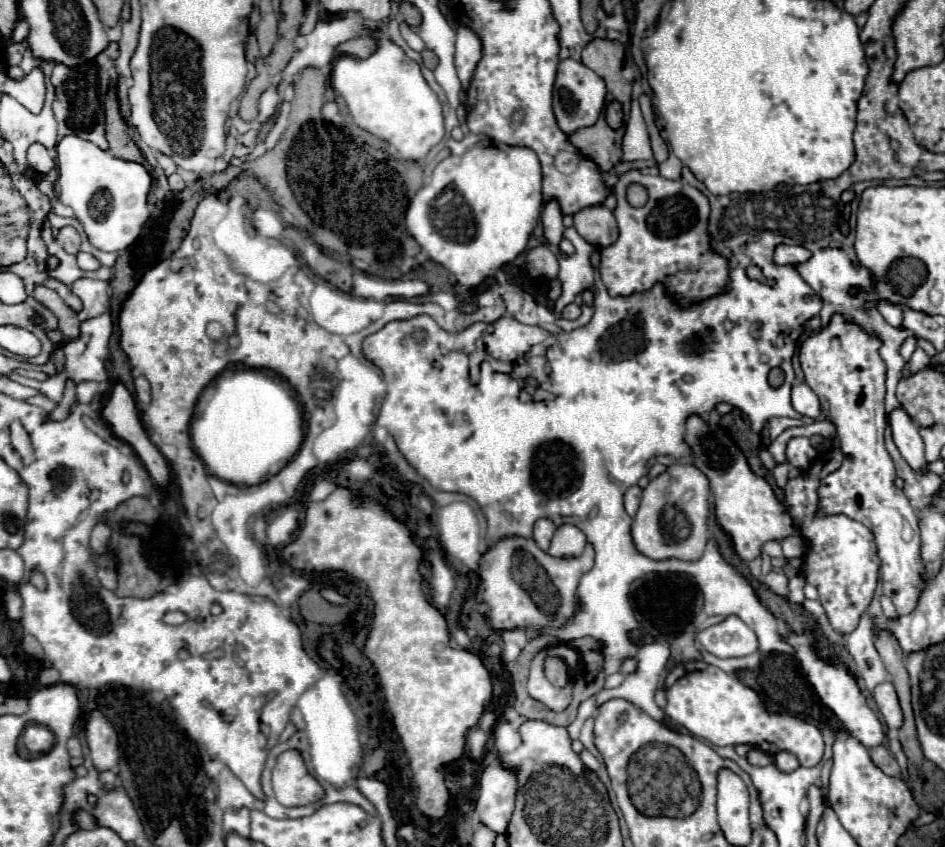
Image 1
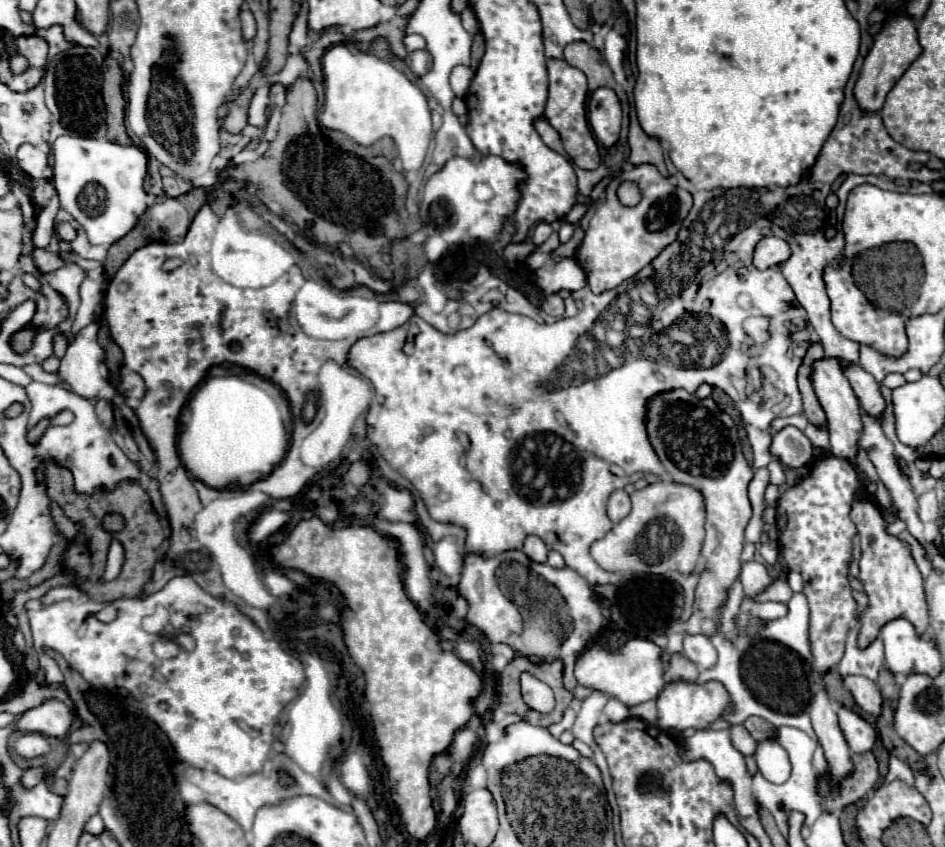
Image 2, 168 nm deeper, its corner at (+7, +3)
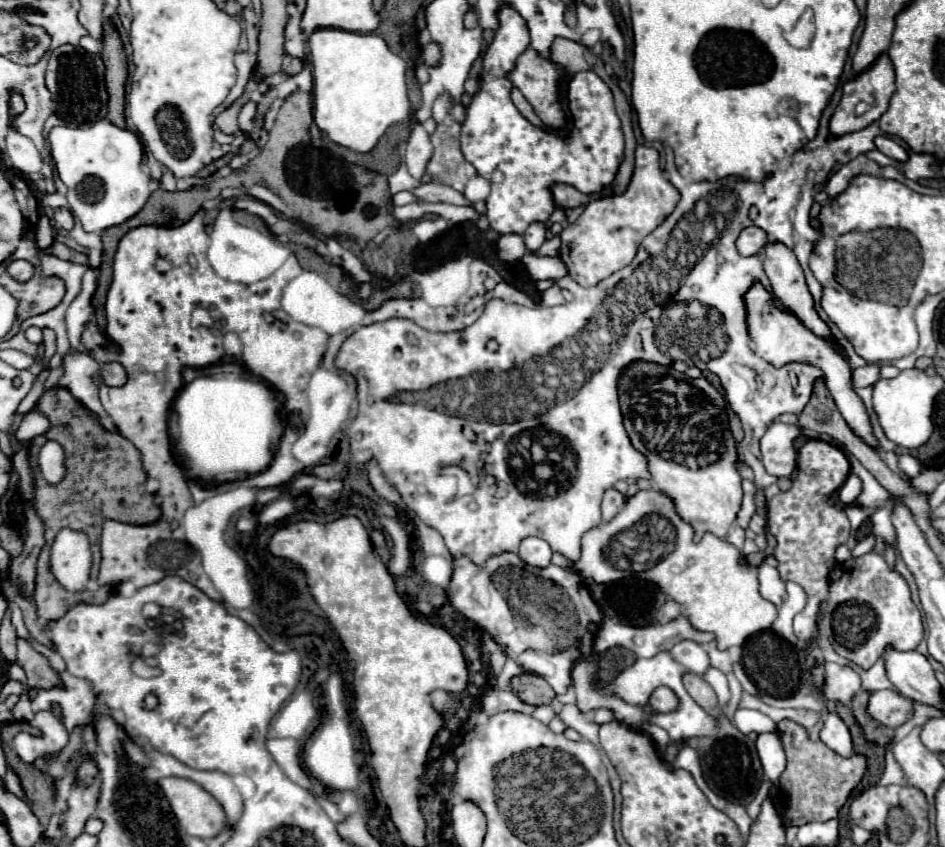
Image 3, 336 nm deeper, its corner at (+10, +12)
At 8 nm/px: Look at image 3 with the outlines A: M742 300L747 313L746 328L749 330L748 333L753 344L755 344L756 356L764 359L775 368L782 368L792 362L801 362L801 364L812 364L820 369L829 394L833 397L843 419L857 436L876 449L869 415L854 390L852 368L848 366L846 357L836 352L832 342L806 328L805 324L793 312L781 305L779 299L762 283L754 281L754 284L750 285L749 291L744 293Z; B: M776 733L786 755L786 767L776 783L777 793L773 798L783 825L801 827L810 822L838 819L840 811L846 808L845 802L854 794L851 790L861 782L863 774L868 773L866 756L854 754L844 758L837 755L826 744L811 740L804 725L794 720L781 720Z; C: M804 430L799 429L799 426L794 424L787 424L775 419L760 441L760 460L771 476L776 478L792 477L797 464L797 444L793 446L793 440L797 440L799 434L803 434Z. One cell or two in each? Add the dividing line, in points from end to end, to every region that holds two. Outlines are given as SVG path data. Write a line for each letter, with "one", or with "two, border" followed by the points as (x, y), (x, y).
A: one
B: one
C: one

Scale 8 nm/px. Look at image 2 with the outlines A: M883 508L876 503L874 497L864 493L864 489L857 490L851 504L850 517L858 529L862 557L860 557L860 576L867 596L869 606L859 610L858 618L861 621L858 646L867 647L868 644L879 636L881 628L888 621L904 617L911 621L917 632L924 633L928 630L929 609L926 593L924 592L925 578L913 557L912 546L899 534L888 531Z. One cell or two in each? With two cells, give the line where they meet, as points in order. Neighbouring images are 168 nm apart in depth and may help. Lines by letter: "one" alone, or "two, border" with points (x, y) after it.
A: one

